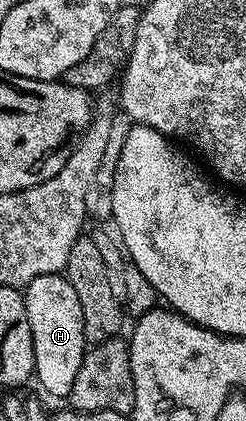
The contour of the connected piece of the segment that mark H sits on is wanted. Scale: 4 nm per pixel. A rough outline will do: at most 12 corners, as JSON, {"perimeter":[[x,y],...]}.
{"perimeter":[[62,274],[24,288],[34,372],[69,399],[88,343]]}

